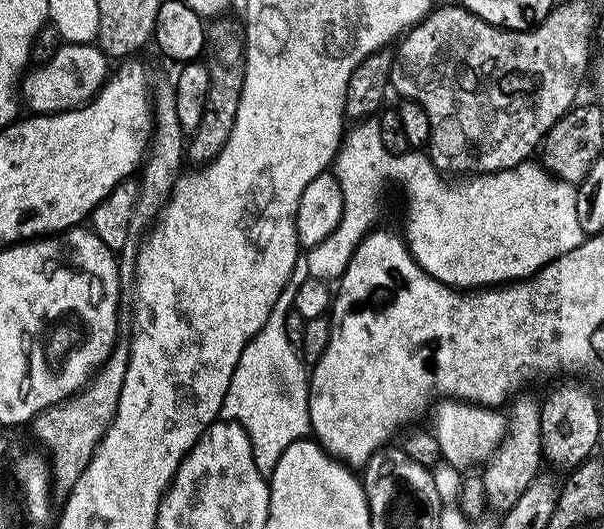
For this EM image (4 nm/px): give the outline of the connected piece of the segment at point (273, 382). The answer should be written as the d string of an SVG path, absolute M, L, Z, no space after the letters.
M366 119L356 122L352 126L353 130L350 128L344 134L335 158L335 176L343 191L343 219L339 227L335 227L335 231L331 231L331 235L323 239L323 243L307 250L309 271L305 258L297 258L267 322L263 323L263 327L247 343L247 347L243 347L243 355L239 355L235 375L231 375L231 383L223 399L221 413L224 420L237 421L239 427L247 431L251 451L255 455L255 467L259 467L259 471L266 475L272 474L275 463L279 463L279 455L283 455L283 451L287 451L291 443L308 438L311 433L307 400L310 374L298 350L287 339L286 317L294 308L297 291L309 277L339 279L343 271L347 271L351 255L357 250L361 240L378 224L377 204L381 201L381 188L388 181L401 185L405 192L403 236L409 247L409 254L416 259L423 272L458 291L476 291L528 279L545 265L550 265L556 257L564 257L575 247L582 245L587 236L583 227L579 227L579 214L575 211L576 188L570 182L560 181L547 172L544 165L527 160L522 165L498 173L478 173L464 179L446 179L424 152L410 151L398 157L389 153L387 147L383 147L383 139L379 139L380 126L380 120Z

